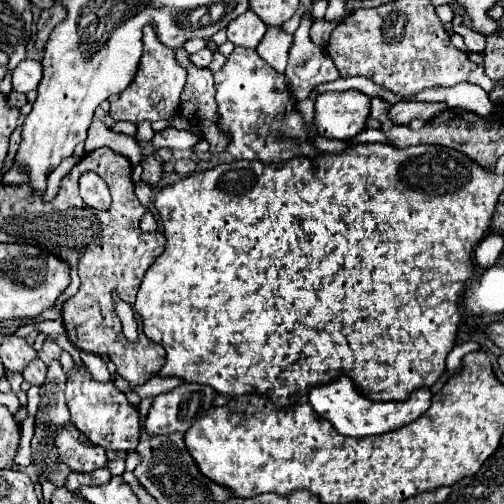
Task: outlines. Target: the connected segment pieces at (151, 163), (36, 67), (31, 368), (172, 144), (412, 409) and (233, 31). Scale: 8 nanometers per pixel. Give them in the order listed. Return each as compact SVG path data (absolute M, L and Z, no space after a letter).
M145 156L145 158L143 158L143 162L141 162L141 166L143 166L141 180L143 180L145 184L149 184L151 188L157 188L159 180L161 180L163 166L161 166L153 156Z
M23 60L15 70L13 70L13 90L15 92L31 92L39 86L41 82L41 62L39 60Z
M33 360L25 370L23 370L23 378L31 384L31 386L41 386L45 382L45 374L47 374L47 366L41 360Z
M165 128L161 132L155 132L151 144L159 148L171 148L171 150L191 150L199 138L193 132L177 130L177 128Z
M341 376L327 384L319 384L319 386L311 388L309 402L311 402L313 410L321 418L329 420L339 434L353 436L353 438L365 438L365 436L375 436L375 434L385 434L385 432L397 430L397 428L417 420L431 406L431 392L427 388L421 388L421 390L413 392L405 402L373 402L373 400L367 400L367 396L363 392L359 392L347 376Z
M251 10L237 16L235 20L231 20L231 24L227 26L227 36L235 46L245 46L245 48L257 48L257 44L261 42L263 34L265 34L267 26L263 24L261 18L257 18Z

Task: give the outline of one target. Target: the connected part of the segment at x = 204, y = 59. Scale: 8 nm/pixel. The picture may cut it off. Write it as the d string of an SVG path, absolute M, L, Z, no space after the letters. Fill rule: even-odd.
M203 48L203 50L199 50L199 52L195 52L195 54L191 56L191 62L193 62L195 66L199 66L199 68L205 68L205 66L211 64L213 54L215 54L215 52L213 52L211 48Z

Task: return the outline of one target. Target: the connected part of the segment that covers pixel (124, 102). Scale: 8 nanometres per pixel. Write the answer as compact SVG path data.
M151 26L143 28L143 56L139 62L139 70L135 80L129 84L129 88L125 92L121 92L119 100L111 102L111 118L117 120L129 120L133 124L139 124L143 120L149 122L157 122L157 120L167 120L173 118L177 108L179 108L179 96L181 90L185 86L185 68L181 68L175 60L175 50L165 48L157 36L155 30Z

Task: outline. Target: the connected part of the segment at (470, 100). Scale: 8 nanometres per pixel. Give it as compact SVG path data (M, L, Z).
M461 82L453 88L433 88L419 92L417 96L413 96L411 100L427 100L427 102L445 102L451 108L463 108L463 110L471 110L479 116L491 116L495 112L493 102L489 100L489 94L475 84L469 82Z

